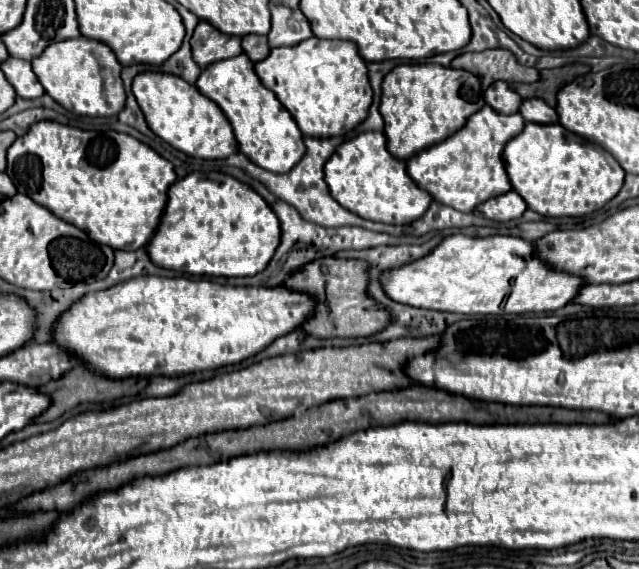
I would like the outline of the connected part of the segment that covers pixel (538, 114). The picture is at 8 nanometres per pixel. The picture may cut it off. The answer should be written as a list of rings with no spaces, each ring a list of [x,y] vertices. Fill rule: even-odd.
[[[528,98],[520,106],[520,114],[526,122],[536,124],[554,124],[558,122],[558,114],[554,108],[550,108],[542,98]]]

